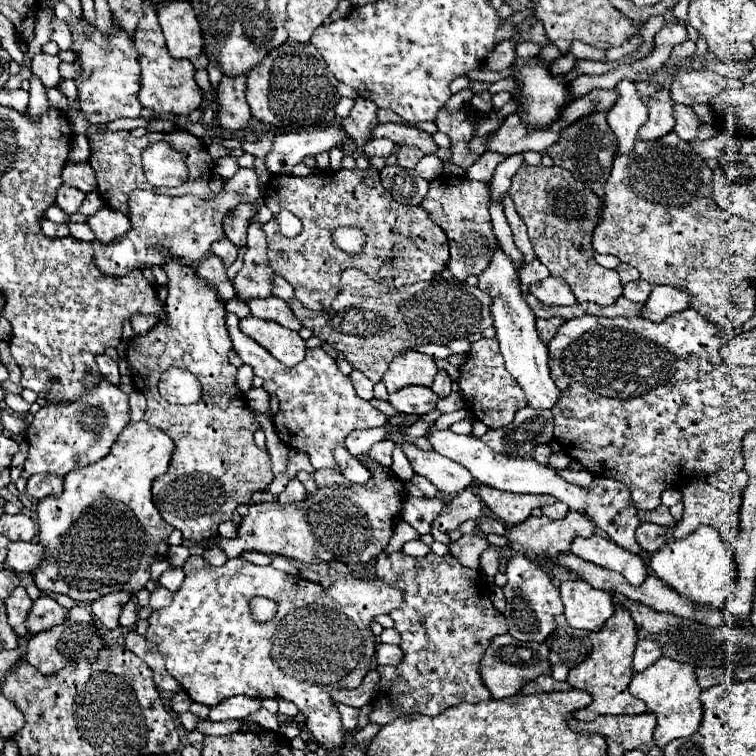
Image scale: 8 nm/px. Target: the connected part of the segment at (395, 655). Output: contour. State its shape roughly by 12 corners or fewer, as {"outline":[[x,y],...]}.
{"outline":[[376,646],[376,662],[396,666],[404,658],[400,646]]}

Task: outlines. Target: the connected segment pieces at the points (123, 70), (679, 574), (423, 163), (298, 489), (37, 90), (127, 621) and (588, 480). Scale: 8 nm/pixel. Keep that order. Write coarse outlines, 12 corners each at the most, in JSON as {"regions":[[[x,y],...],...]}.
{"regions":[[[84,20],[72,50],[82,114],[140,118],[134,40]],[[712,526],[652,554],[662,582],[700,606],[736,590],[732,548]],[[424,156],[416,172],[424,180],[442,174],[444,162],[438,156]],[[292,478],[278,502],[292,504],[306,498],[306,490],[298,478]],[[30,76],[30,114],[40,120],[50,110],[44,84]],[[130,600],[120,612],[120,626],[130,628],[138,620],[136,602]],[[560,470],[560,476],[582,488],[590,488],[596,478],[588,470]]]}

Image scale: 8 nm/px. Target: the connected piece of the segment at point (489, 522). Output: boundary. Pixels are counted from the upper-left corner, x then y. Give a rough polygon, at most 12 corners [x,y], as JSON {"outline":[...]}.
{"outline":[[484,518],[478,522],[484,534],[504,534],[506,524],[496,518]]}

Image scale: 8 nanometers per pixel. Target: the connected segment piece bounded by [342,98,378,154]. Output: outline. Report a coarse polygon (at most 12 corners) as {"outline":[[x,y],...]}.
{"outline":[[356,98],[342,120],[360,154],[378,122],[374,102]]}

